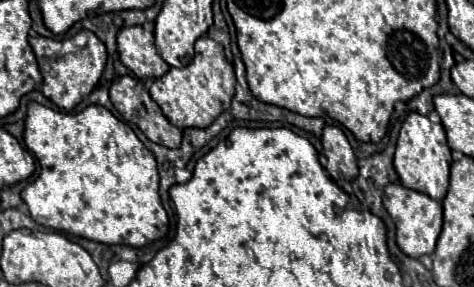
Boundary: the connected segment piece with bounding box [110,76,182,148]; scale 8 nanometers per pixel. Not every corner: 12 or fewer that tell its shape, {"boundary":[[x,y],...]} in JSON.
{"boundary":[[122,76],[110,100],[152,142],[178,148],[170,124],[144,84]]}

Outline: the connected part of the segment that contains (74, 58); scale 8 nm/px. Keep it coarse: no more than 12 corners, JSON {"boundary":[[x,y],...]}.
{"boundary":[[90,30],[32,34],[42,94],[72,110],[98,84],[106,46]]}

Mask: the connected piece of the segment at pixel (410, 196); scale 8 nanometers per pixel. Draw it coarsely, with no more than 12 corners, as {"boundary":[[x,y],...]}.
{"boundary":[[384,188],[396,242],[412,258],[432,254],[442,204],[404,188]]}

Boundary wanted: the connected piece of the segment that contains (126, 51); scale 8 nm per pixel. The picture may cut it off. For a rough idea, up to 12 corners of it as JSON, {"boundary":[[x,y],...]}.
{"boundary":[[142,26],[118,32],[122,64],[138,78],[170,70]]}

